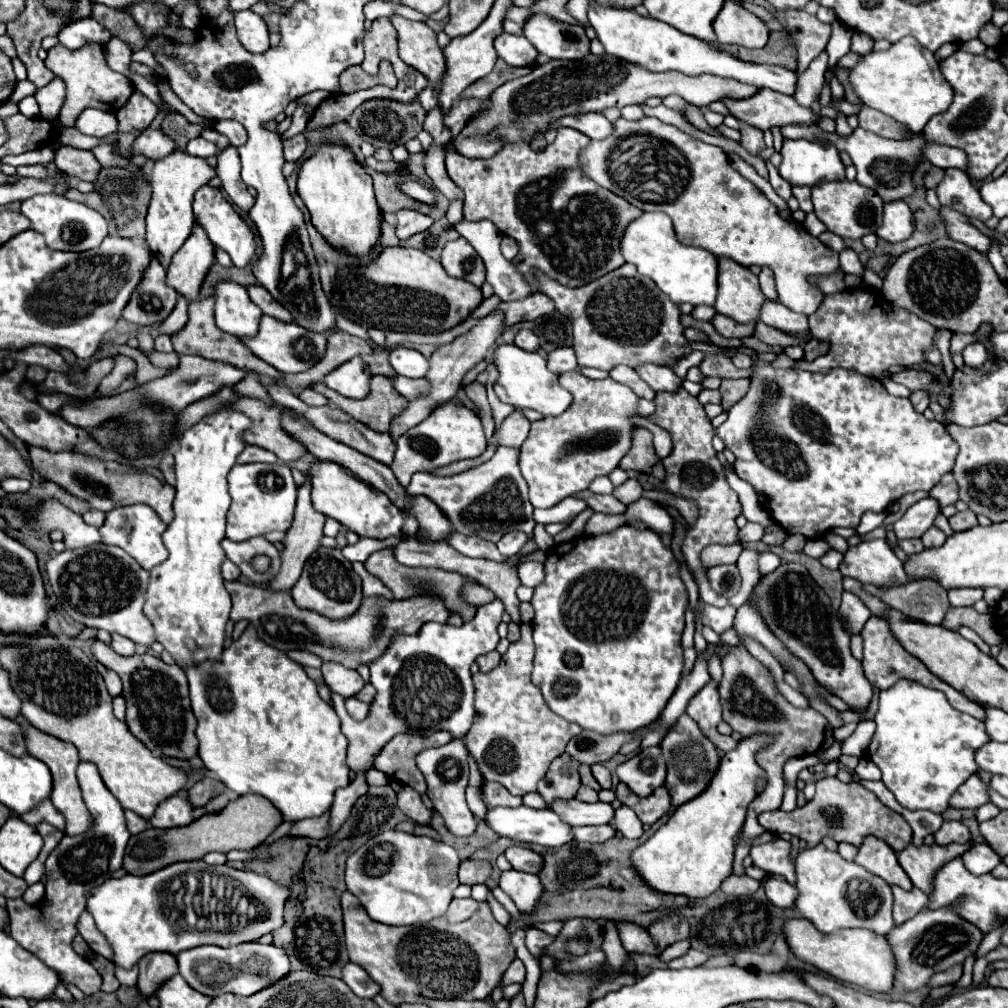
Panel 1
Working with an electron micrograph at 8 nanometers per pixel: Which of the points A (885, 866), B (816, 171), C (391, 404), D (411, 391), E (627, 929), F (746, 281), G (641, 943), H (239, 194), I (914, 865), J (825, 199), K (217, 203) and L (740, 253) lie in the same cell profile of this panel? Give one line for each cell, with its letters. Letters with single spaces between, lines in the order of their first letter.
A
B
C
D
E G
F
H
I
J
K
L

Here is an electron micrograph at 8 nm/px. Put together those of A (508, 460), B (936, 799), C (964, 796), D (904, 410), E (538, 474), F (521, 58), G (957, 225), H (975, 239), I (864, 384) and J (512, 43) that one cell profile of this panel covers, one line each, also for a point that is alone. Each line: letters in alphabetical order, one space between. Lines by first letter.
A
B
C
D I
E
F J
G H

